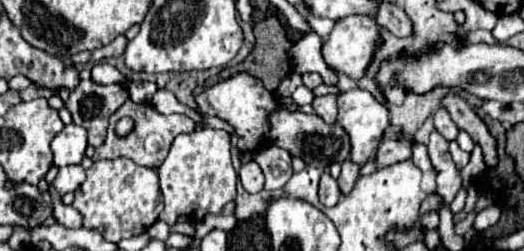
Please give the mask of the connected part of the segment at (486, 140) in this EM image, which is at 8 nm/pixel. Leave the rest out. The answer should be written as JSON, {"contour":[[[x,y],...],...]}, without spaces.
{"contour":[[[446,95],[442,99],[442,105],[448,109],[448,113],[450,113],[452,121],[458,125],[458,129],[464,129],[474,139],[474,143],[482,145],[486,165],[494,167],[498,163],[498,159],[496,159],[496,139],[488,133],[488,127],[474,113],[474,109],[458,95]]]}

